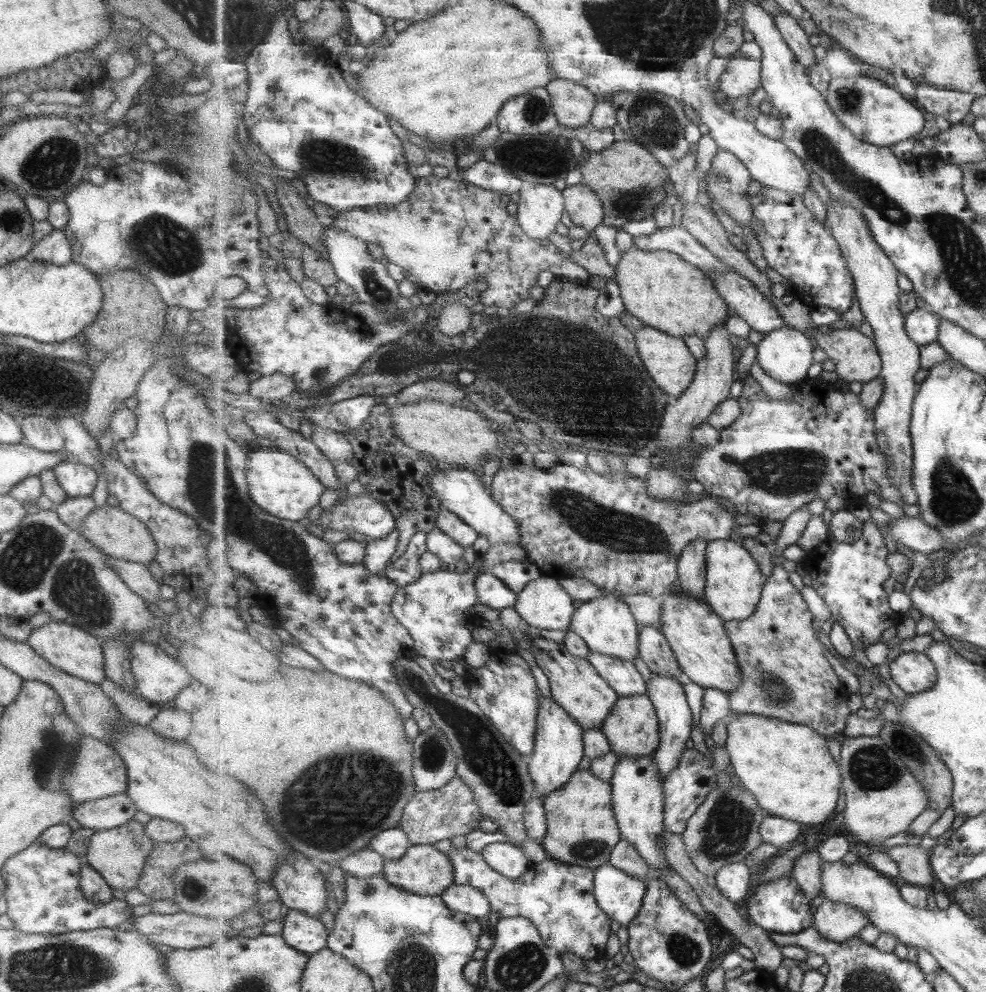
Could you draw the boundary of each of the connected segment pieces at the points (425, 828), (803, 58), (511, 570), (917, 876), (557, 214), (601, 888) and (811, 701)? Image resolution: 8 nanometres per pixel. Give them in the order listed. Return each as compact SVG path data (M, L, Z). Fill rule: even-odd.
M457 775L447 786L435 791L416 792L414 798L403 811L400 828L407 833L413 845L433 845L440 840L450 840L466 836L479 829L483 810L475 799L475 792Z
M788 13L779 14L775 18L781 34L787 41L789 48L795 53L797 60L804 64L807 69L811 68L813 64L817 64L817 56L815 56L815 50L809 42L809 36L797 24L797 19Z
M531 560L525 562L504 562L497 563L489 568L489 572L493 573L497 578L503 579L507 586L511 587L519 594L533 580L537 580L543 576L542 570Z
M905 845L887 849L887 854L897 865L900 871L899 878L905 884L918 887L932 886L939 888L931 865L931 856L921 846Z
M553 184L529 185L520 193L517 217L523 230L535 240L547 240L559 226L566 200Z
M609 862L594 871L594 885L599 906L623 927L629 928L642 909L647 880L635 879Z
M777 563L774 573L766 579L761 602L755 614L747 620L726 622L726 629L734 643L744 678L738 689L730 693L733 715L735 713L760 714L785 722L810 726L819 731L819 734L828 741L833 738L841 741L845 737L847 721L851 714L847 706L850 693L825 656L825 650L828 649L815 634L815 620L817 619L800 590L791 584L789 572L783 568L783 565Z

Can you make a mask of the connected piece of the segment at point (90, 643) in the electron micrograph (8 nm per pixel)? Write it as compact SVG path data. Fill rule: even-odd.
M49 620L43 626L33 629L26 643L51 666L75 678L97 685L106 679L101 640L77 626L59 620Z

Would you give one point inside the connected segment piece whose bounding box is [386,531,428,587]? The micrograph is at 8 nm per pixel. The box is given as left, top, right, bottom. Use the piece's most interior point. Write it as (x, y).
(407, 570)

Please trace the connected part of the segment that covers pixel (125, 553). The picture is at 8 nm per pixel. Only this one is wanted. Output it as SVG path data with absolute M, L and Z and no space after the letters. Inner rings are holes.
M107 504L95 507L77 524L76 529L85 540L113 558L120 558L127 560L127 562L138 562L145 566L150 560L154 560L156 546L151 533L142 522L119 507Z

